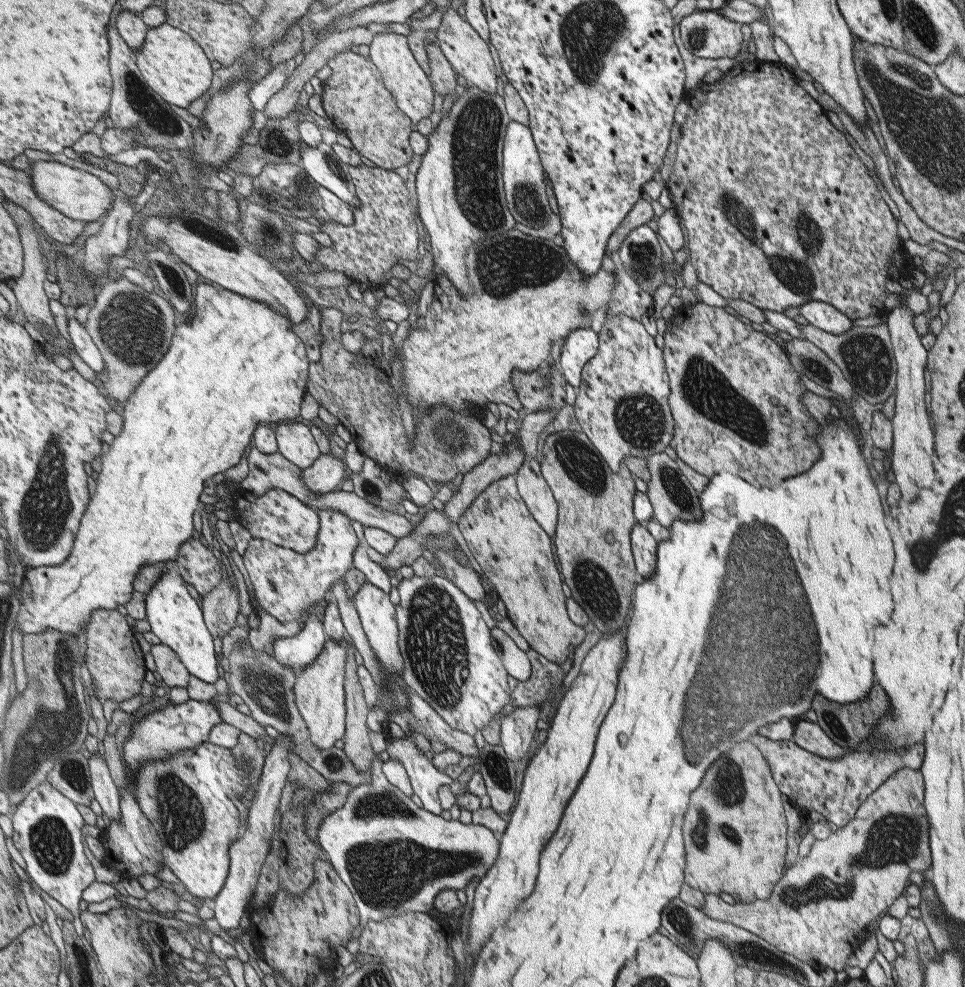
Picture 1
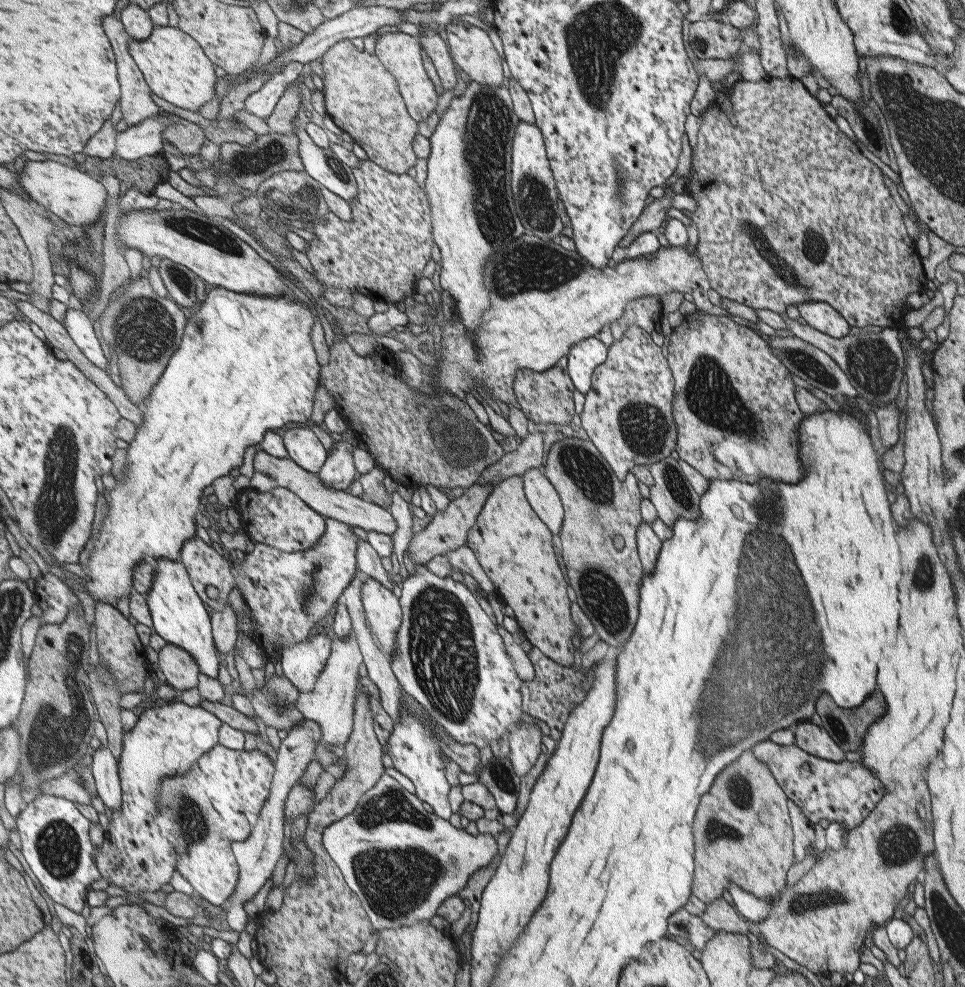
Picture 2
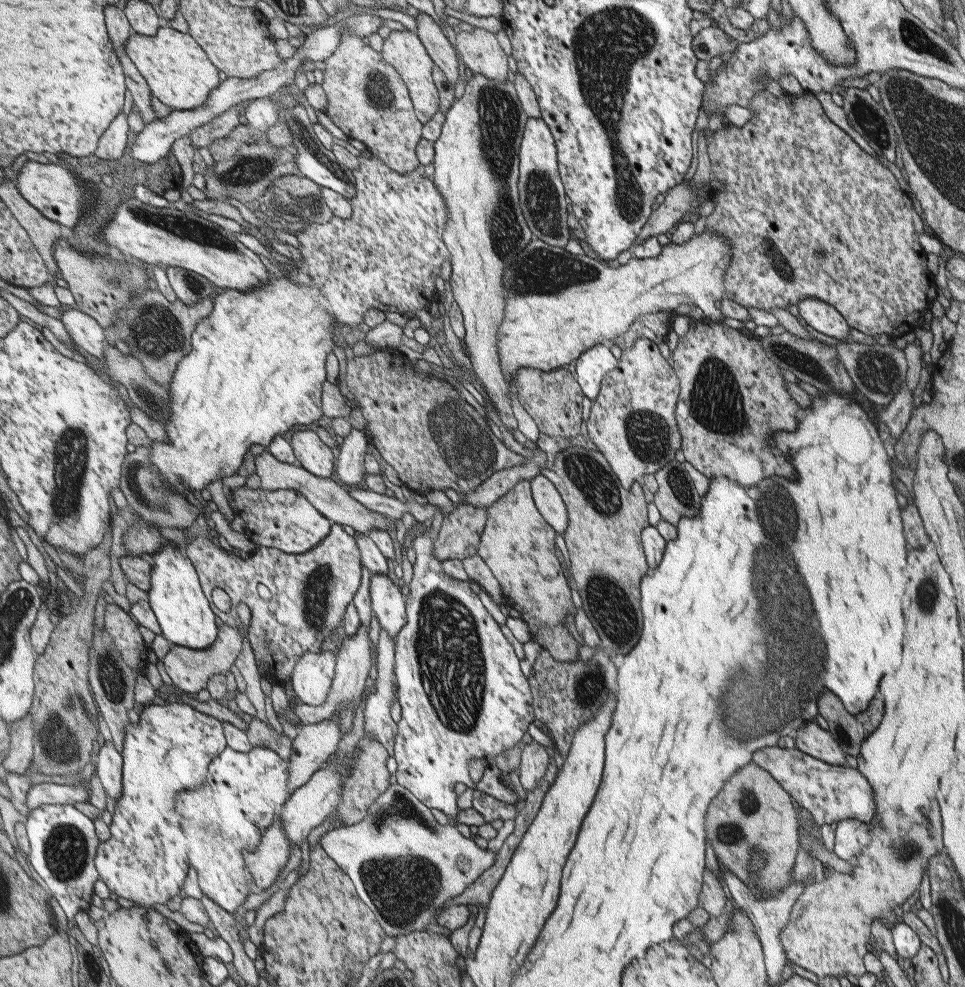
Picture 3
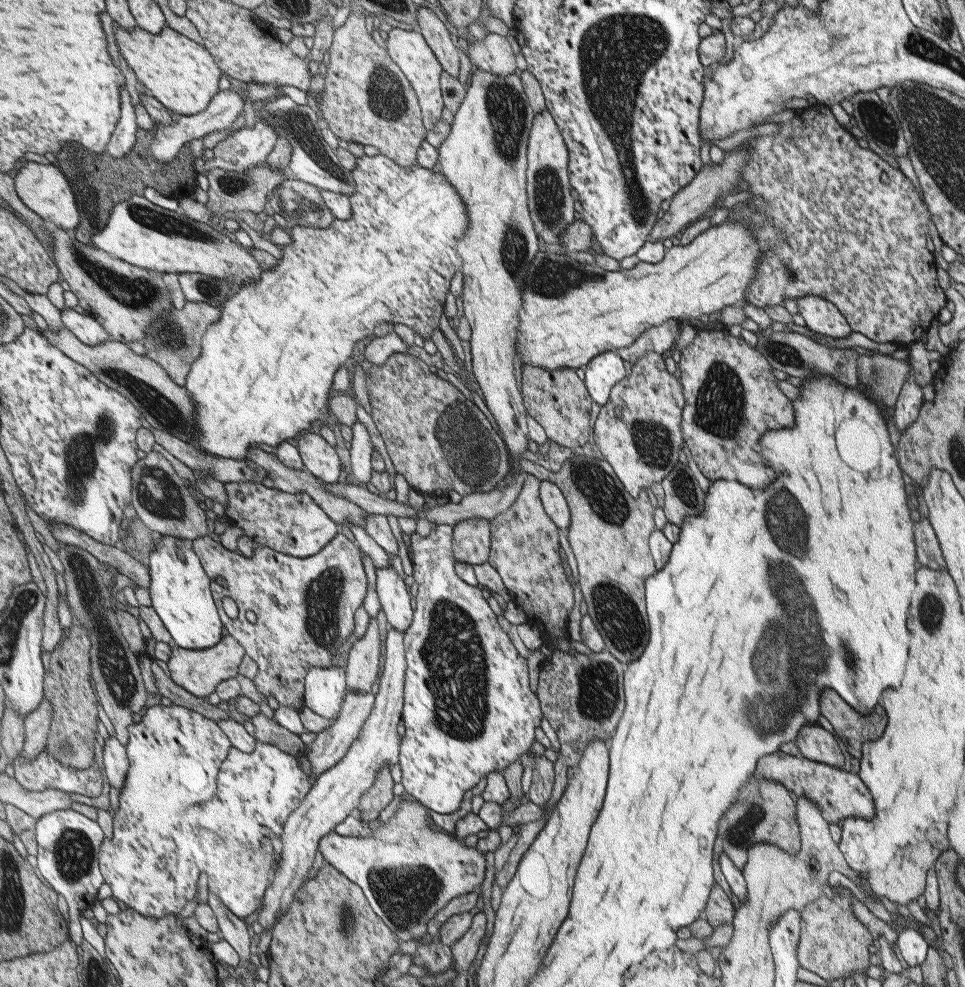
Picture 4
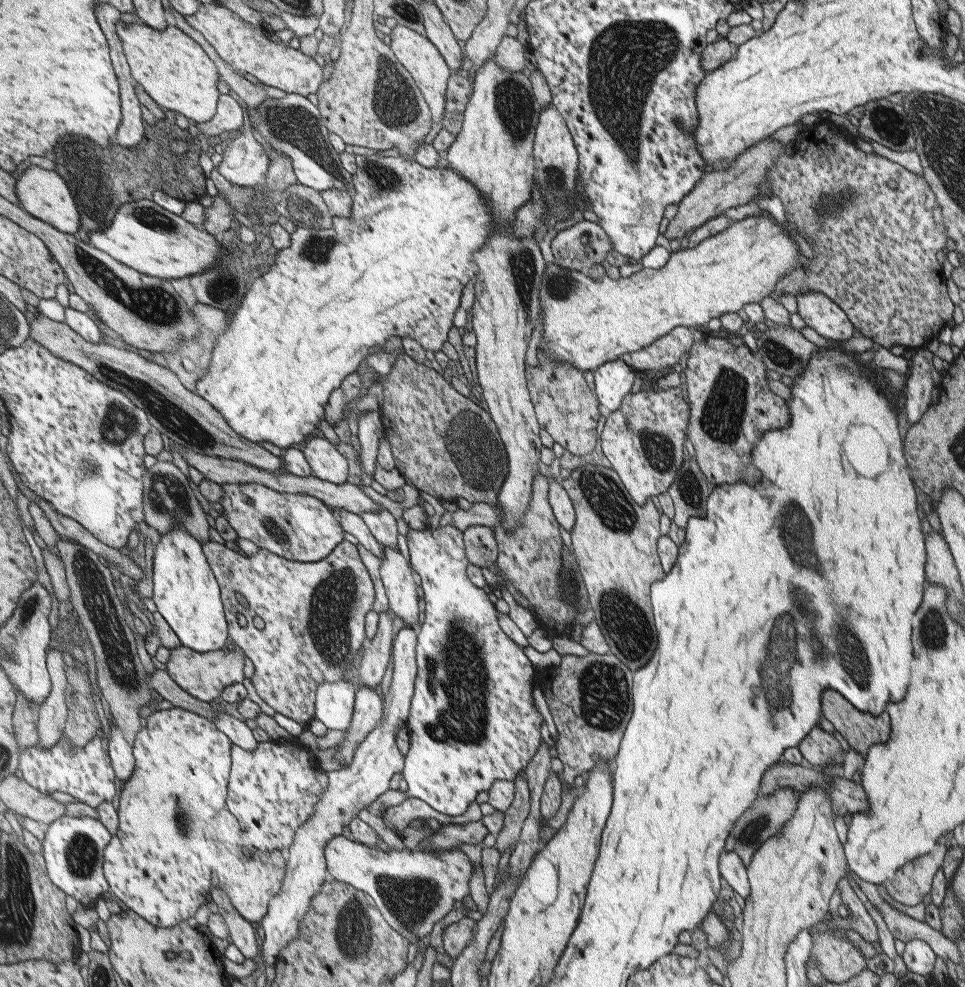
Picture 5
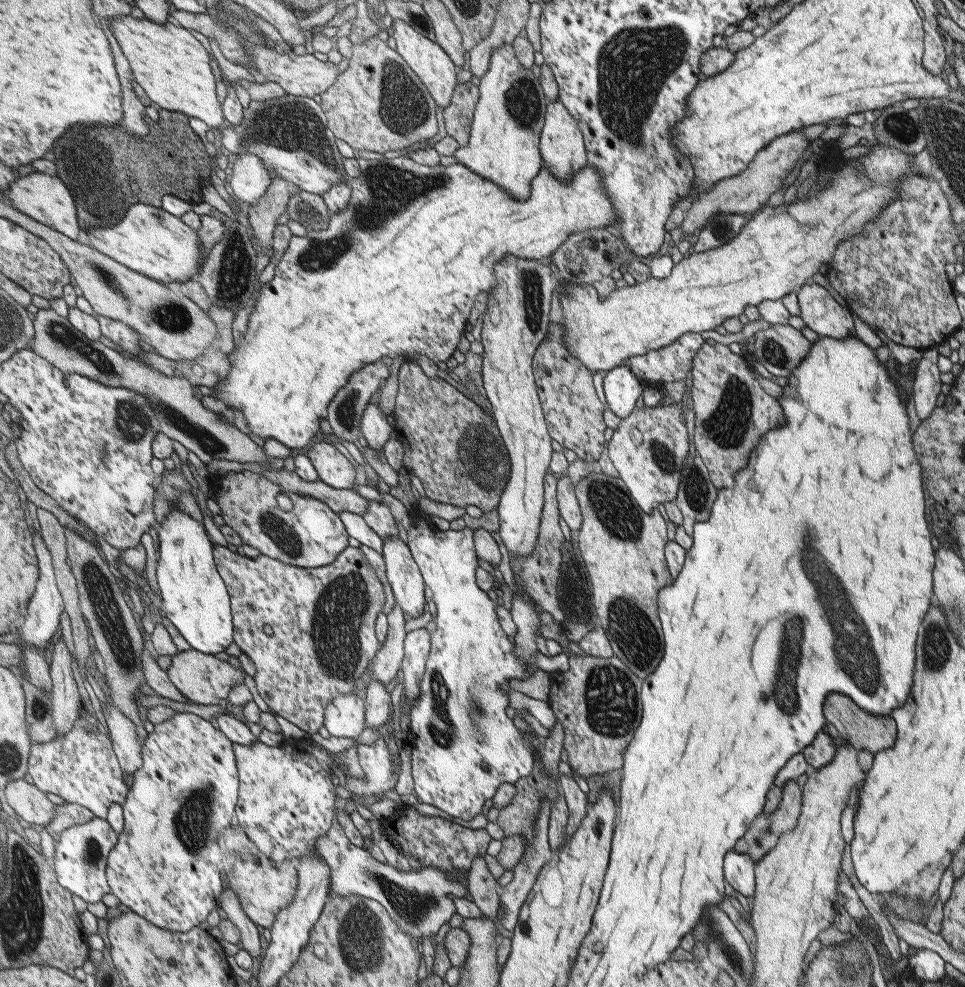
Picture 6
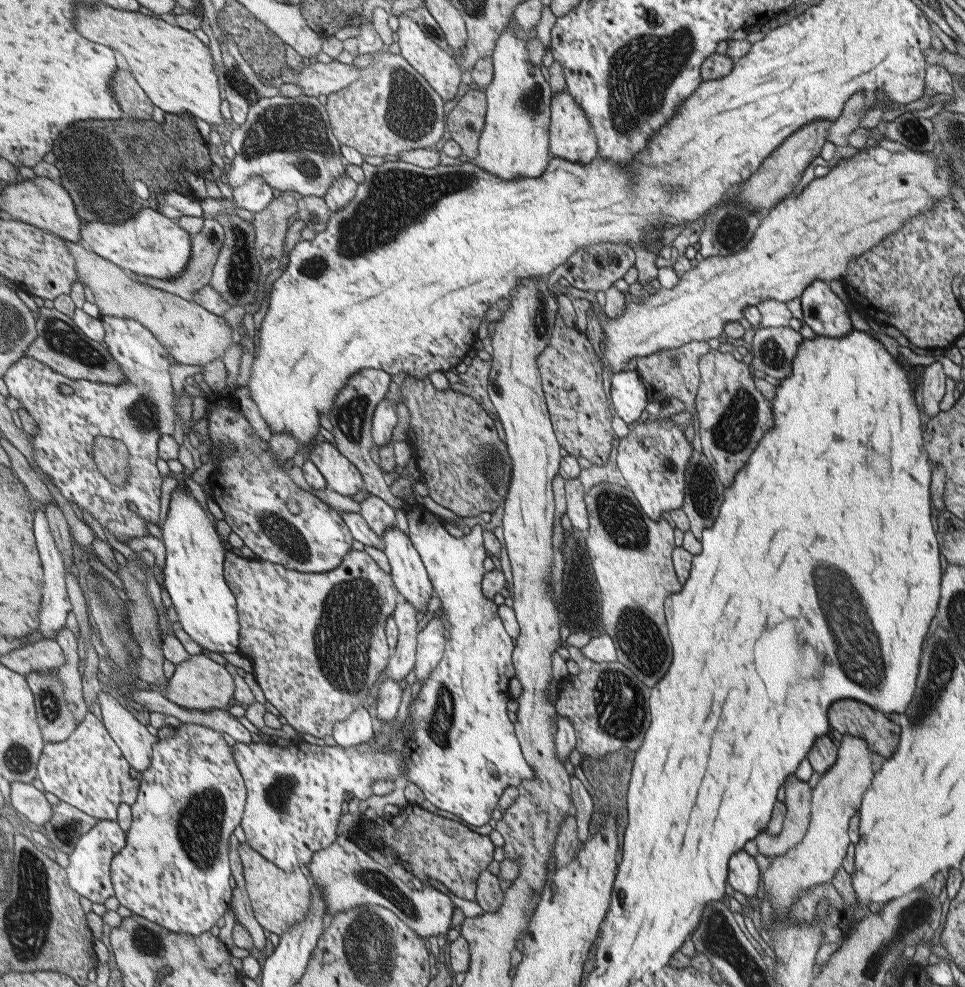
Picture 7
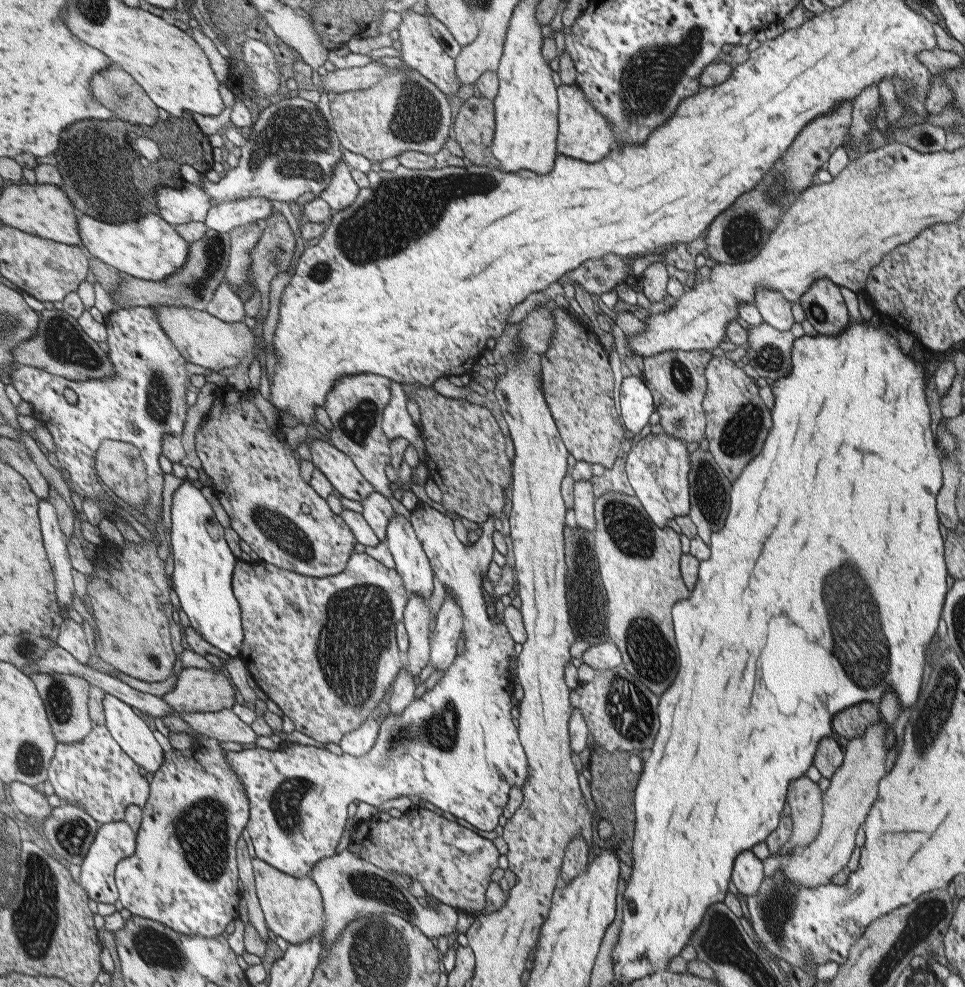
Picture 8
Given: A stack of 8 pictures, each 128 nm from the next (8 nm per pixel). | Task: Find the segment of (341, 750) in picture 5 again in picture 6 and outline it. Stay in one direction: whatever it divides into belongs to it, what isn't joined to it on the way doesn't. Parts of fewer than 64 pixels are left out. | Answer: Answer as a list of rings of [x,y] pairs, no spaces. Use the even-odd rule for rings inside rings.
[[[371,680],[366,688],[366,728],[379,729],[392,714],[390,692],[382,682]]]

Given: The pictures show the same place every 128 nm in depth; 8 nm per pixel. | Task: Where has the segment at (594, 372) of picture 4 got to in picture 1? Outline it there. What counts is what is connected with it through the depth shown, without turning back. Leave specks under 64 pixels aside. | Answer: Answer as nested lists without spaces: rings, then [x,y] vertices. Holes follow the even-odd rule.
[[[606,306],[598,308],[594,312],[589,326],[572,331],[562,344],[559,368],[572,389],[580,386],[582,367],[598,351],[598,333],[602,329],[607,313]]]

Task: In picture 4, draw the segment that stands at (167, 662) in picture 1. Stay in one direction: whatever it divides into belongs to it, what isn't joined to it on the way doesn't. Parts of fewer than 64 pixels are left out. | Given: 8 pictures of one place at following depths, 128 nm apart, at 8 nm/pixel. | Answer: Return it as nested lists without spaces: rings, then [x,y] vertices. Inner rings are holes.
[[[226,636],[221,644],[209,649],[195,651],[192,648],[175,647],[173,658],[168,664],[171,666],[172,676],[178,684],[185,686],[196,696],[205,697],[217,692],[218,685],[224,680],[234,678],[240,674],[240,664],[247,655],[246,647],[234,636]]]

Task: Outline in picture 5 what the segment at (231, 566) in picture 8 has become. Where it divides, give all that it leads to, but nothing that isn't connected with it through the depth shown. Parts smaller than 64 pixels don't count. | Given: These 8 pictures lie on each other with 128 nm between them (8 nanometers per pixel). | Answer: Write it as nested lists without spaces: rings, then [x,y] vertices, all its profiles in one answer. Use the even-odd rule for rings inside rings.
[[[176,527],[173,532],[162,536],[162,540],[156,546],[153,577],[153,600],[159,611],[178,634],[183,647],[194,648],[202,653],[224,649],[231,637],[226,618],[228,609],[224,608],[222,584],[205,553],[204,543],[187,532],[186,527]]]

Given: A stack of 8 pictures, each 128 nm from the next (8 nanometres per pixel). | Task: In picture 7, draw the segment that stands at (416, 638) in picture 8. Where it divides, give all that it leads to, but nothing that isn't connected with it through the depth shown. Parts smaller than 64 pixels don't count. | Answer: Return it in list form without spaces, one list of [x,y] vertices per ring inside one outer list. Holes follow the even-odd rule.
[[[401,599],[398,603],[392,618],[395,620],[398,628],[397,642],[390,657],[388,657],[388,665],[386,665],[387,678],[392,680],[402,680],[406,678],[414,670],[416,663],[416,638],[418,632],[418,620],[416,619],[415,606],[410,602]]]

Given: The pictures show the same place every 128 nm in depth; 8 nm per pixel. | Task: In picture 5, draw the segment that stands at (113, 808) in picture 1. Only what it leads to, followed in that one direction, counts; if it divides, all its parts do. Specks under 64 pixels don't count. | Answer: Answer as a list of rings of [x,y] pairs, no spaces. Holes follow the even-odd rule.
[[[114,722],[111,728],[109,752],[114,762],[114,768],[116,768],[115,772],[119,779],[128,781],[133,778],[138,764],[135,745],[128,742],[120,724]]]

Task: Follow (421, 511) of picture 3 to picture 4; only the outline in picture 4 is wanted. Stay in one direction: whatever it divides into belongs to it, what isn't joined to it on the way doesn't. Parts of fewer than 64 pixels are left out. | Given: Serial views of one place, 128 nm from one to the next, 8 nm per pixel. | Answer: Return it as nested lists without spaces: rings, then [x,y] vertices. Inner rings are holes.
[[[520,472],[518,475],[508,475],[506,479],[502,480],[494,489],[490,489],[489,492],[476,492],[472,494],[466,494],[462,497],[460,504],[448,503],[444,506],[436,506],[435,508],[428,508],[427,506],[417,514],[417,511],[412,506],[406,504],[400,504],[394,500],[388,500],[382,496],[376,496],[366,489],[365,485],[357,484],[355,481],[345,479],[338,483],[327,483],[328,489],[339,496],[344,496],[352,500],[357,506],[360,506],[369,515],[395,515],[416,517],[419,520],[426,520],[430,523],[436,523],[436,525],[448,525],[454,527],[458,522],[466,521],[468,518],[484,518],[485,520],[493,520],[496,516],[499,516],[502,512],[505,512],[515,501],[516,497],[522,489],[524,484],[525,474]]]

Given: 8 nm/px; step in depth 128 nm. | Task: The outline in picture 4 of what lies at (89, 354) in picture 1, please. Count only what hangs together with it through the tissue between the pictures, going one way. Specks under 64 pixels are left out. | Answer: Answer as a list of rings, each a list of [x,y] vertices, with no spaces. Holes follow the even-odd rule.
[[[66,309],[63,312],[62,319],[65,327],[70,328],[80,340],[83,340],[90,346],[100,346],[100,344],[114,339],[112,334],[108,332],[108,329],[87,312],[80,314],[76,310]]]

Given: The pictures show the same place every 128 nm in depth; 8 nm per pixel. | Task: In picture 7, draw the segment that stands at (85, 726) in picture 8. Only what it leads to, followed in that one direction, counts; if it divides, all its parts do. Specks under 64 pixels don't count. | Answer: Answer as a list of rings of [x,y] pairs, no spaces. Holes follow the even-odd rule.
[[[60,672],[30,673],[27,678],[36,694],[44,738],[48,743],[68,740],[80,727],[80,720],[70,710],[70,700]]]

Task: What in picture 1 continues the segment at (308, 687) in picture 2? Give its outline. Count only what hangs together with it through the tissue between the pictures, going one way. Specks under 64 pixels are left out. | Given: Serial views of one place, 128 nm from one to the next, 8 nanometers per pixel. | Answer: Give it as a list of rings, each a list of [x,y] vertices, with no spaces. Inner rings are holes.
[[[312,613],[298,635],[280,638],[274,643],[275,655],[282,664],[294,667],[295,672],[304,671],[322,655],[330,640],[325,621]]]

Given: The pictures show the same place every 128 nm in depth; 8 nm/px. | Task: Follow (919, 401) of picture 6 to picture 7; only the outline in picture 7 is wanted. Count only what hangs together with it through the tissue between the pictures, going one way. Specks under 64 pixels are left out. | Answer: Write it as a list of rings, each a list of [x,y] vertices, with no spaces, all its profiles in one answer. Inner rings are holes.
[[[932,362],[930,366],[924,368],[920,394],[922,394],[922,408],[930,417],[935,417],[941,411],[939,404],[946,391],[946,377],[940,362]]]

